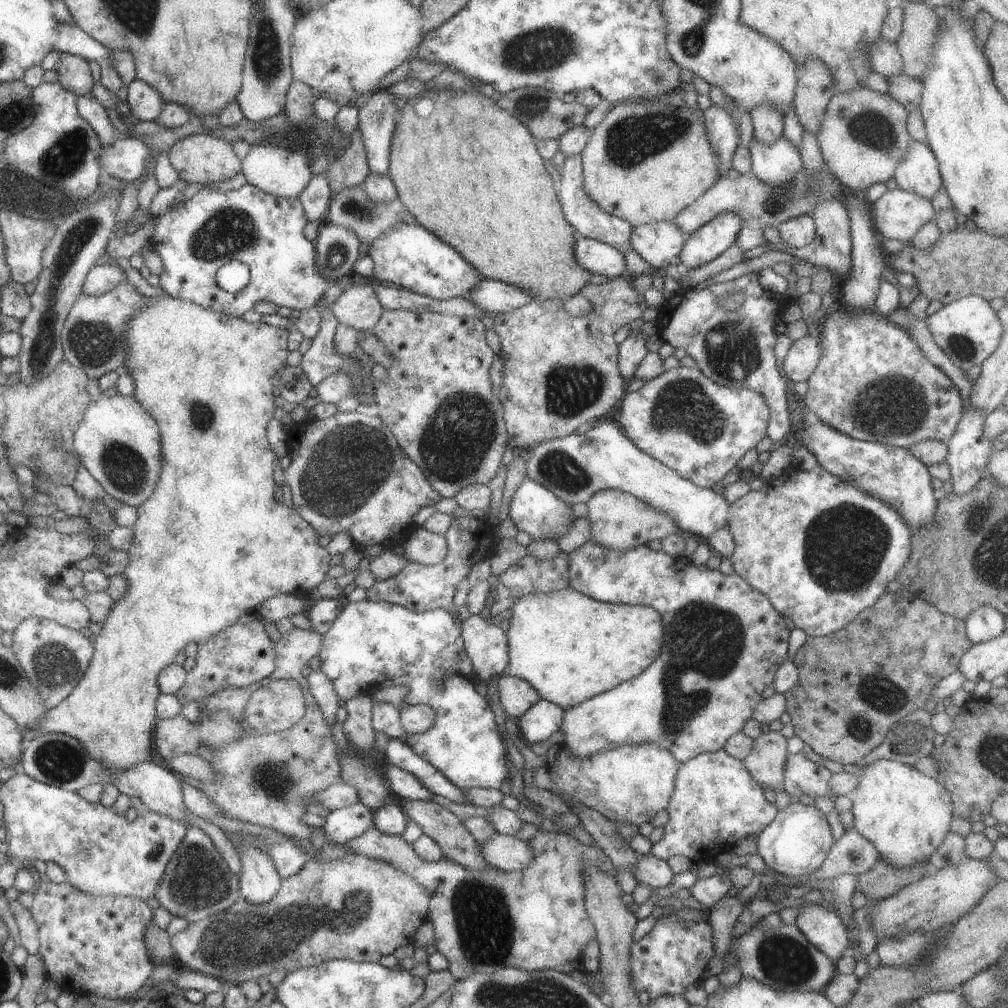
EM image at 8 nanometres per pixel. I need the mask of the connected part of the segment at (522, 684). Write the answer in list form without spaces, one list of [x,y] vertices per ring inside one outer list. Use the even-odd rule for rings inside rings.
[[[503,674],[497,679],[497,694],[500,696],[497,700],[500,700],[502,709],[514,720],[539,699],[535,689],[525,680]]]

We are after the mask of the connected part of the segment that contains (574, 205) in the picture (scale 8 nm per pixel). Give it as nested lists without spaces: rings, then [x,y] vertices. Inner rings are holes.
[[[580,153],[569,155],[564,158],[563,166],[561,166],[561,170],[559,170],[560,176],[557,182],[557,188],[559,188],[559,190],[557,190],[557,198],[559,198],[559,204],[561,204],[563,218],[565,218],[567,224],[573,228],[573,236],[575,236],[575,238],[585,236],[588,239],[593,239],[612,246],[624,255],[624,253],[630,249],[629,237],[632,226],[620,218],[603,212],[603,209],[600,209],[587,196],[587,193],[581,189],[581,163]]]

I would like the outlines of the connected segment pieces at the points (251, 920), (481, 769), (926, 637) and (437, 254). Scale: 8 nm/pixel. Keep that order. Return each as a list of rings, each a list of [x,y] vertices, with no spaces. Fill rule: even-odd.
[[[349,852],[332,861],[307,860],[294,875],[281,879],[277,892],[266,903],[254,905],[245,899],[239,898],[224,911],[189,923],[185,929],[170,938],[170,945],[175,958],[181,964],[185,964],[187,968],[220,979],[225,985],[238,984],[249,979],[255,981],[259,976],[263,977],[273,972],[273,970],[286,969],[289,972],[301,967],[317,966],[319,963],[331,959],[347,959],[358,963],[377,963],[383,955],[391,955],[398,946],[411,944],[415,931],[423,924],[423,921],[427,920],[427,911],[428,894],[413,879],[406,877],[399,869],[393,868],[392,865],[386,862]]]
[[[343,601],[335,620],[322,634],[317,654],[319,670],[331,680],[338,700],[347,700],[356,694],[366,695],[373,686],[379,689],[383,686],[405,686],[407,694],[402,700],[408,705],[431,707],[434,723],[425,732],[409,734],[405,740],[399,740],[461,790],[471,787],[497,790],[506,777],[503,744],[497,734],[491,709],[485,698],[475,691],[478,680],[471,661],[463,652],[460,627],[453,617],[448,609],[415,612],[383,601]]]
[[[897,590],[893,594],[885,592],[883,596],[879,596],[871,608],[863,609],[853,620],[850,620],[849,623],[842,626],[838,631],[827,636],[806,637],[803,644],[795,651],[791,660],[798,670],[797,680],[789,690],[782,694],[785,699],[786,712],[793,727],[793,734],[798,736],[807,746],[810,746],[813,753],[818,754],[823,759],[833,760],[833,762],[838,762],[845,767],[858,764],[863,756],[881,744],[885,733],[895,722],[901,720],[907,713],[922,708],[925,700],[929,699],[931,688],[937,684],[937,681],[956,671],[959,658],[972,645],[965,636],[964,628],[964,620],[962,621],[939,612],[931,604],[923,602],[917,596],[911,596],[905,590]]]
[[[395,223],[368,244],[366,254],[373,263],[371,280],[391,284],[437,300],[465,297],[483,278],[465,262],[453,248],[443,244],[428,230],[418,224]]]

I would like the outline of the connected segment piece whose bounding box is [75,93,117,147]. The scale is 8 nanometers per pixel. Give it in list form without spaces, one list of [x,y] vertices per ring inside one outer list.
[[[87,93],[75,97],[75,106],[78,115],[86,120],[86,123],[93,129],[98,136],[101,147],[110,145],[110,142],[117,137],[113,124],[109,122],[103,107],[97,99]]]

